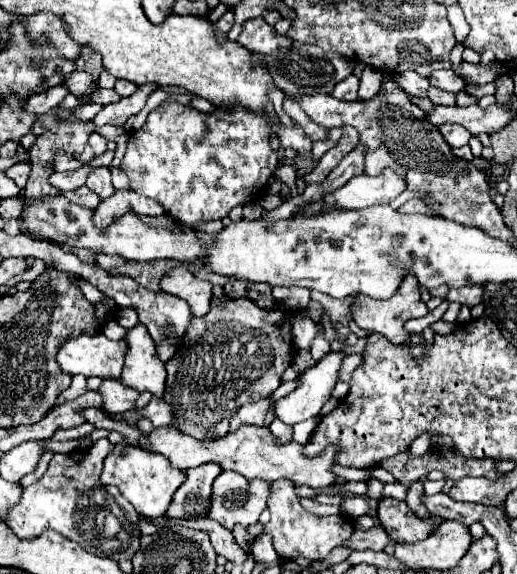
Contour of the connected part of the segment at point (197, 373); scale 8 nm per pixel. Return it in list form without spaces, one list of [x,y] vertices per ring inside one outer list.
[[[212,297],[206,317],[192,319],[184,345],[176,351],[172,361],[166,361],[166,395],[164,401],[172,407],[178,421],[178,429],[198,439],[216,439],[228,433],[230,417],[236,409],[248,401],[260,401],[268,397],[282,383],[282,373],[290,367],[292,339],[290,339],[292,313],[286,309],[266,311],[256,307],[250,299],[238,297]]]

